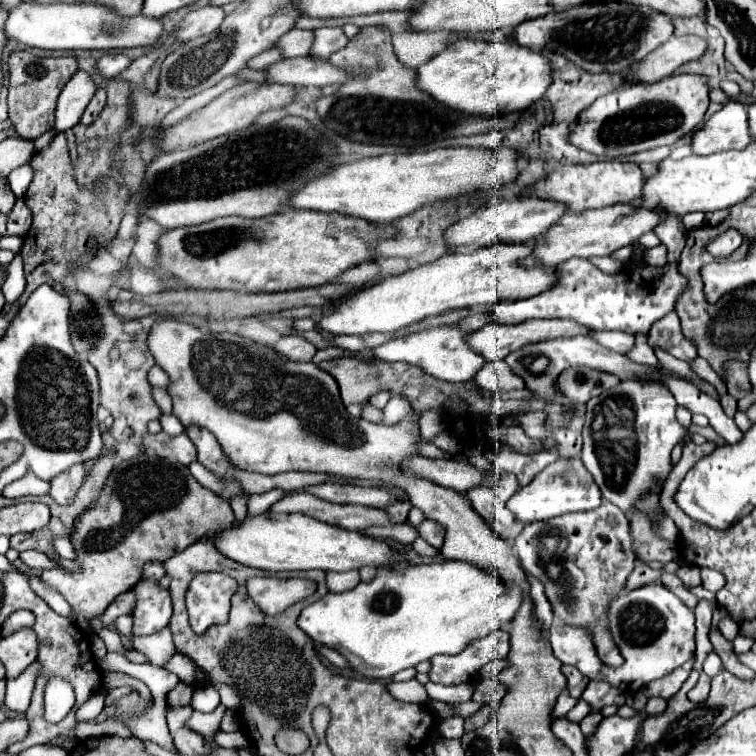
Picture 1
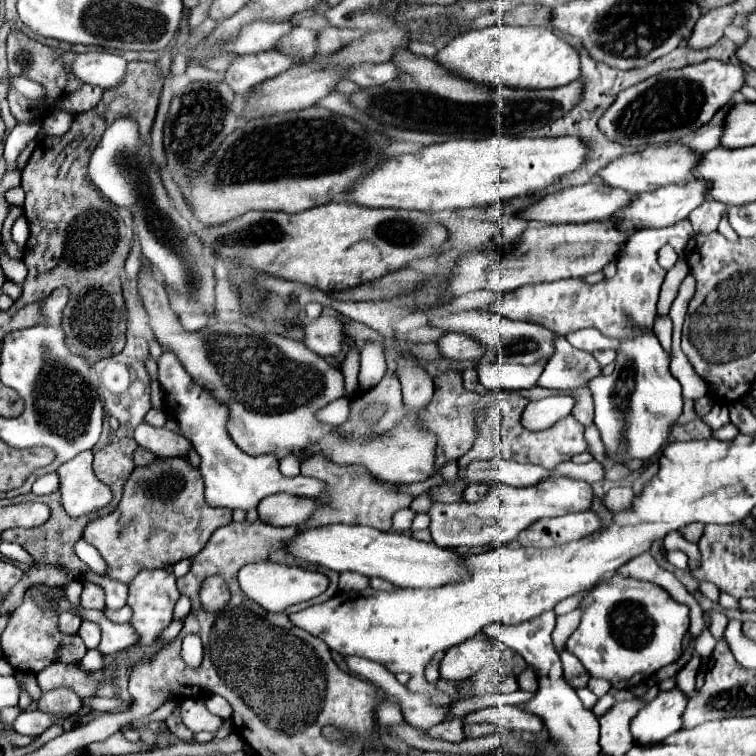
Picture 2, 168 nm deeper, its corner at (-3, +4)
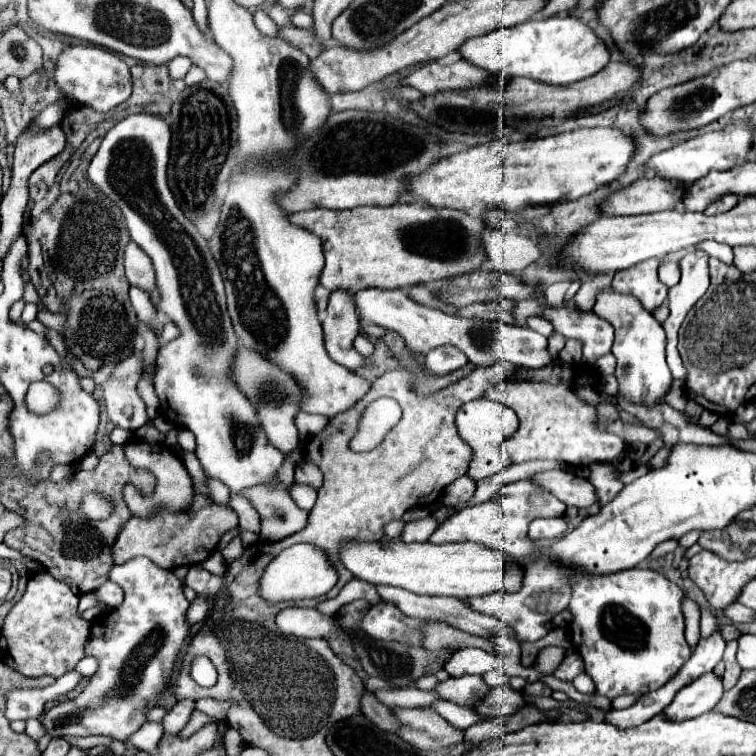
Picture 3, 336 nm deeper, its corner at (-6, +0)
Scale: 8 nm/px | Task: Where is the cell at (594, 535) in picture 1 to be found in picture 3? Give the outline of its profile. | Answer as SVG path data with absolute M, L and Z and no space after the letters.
M538 518L530 524L530 538L532 540L554 540L558 536L562 536L562 532L566 530L568 522L564 518Z

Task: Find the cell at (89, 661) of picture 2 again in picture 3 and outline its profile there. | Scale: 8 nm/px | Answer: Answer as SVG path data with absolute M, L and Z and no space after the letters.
M68 672L60 678L56 678L54 684L46 688L36 690L14 690L8 694L8 706L6 706L6 718L8 720L28 720L28 718L42 718L44 706L50 700L56 700L58 696L70 692L78 682L80 674Z

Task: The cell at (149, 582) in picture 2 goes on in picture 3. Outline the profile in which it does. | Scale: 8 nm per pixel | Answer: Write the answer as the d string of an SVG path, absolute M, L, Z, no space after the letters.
M134 558L128 564L114 566L110 580L124 588L124 602L92 620L90 636L84 644L86 656L96 656L100 668L76 698L60 702L44 714L42 724L48 730L48 736L38 742L42 744L38 745L41 752L47 748L52 736L58 734L102 734L126 742L130 734L148 722L148 710L160 700L184 638L190 632L186 620L190 602L182 592L182 582L172 570L152 564L148 558Z

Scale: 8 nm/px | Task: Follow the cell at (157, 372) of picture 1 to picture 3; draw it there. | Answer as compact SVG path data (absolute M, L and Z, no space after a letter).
M130 286L130 302L132 302L140 320L146 320L156 332L162 330L162 326L158 324L158 318L156 318L156 308L154 308L154 304L150 300L150 294L146 290Z

